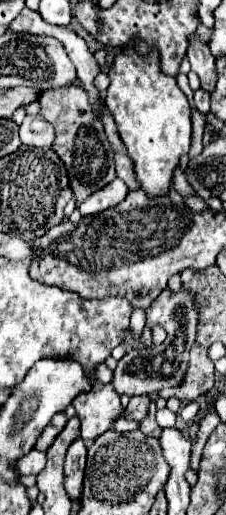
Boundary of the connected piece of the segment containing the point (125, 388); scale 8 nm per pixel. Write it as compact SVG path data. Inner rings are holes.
M184 290L174 294L174 298L168 292L162 292L150 308L146 308L146 326L152 329L156 324L162 326L168 332L168 338L160 346L150 346L146 350L128 350L122 360L118 362L118 368L114 370L114 386L118 394L126 396L142 396L142 394L156 394L162 388L176 388L182 384L184 374L188 370L188 354L190 346L194 344L194 334L198 326L198 314L194 308L194 302L190 294Z

